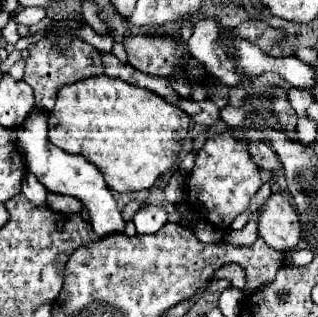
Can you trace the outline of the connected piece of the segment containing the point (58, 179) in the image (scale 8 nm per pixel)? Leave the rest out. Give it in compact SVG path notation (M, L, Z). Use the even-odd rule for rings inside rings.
M44 110L30 112L28 120L24 120L24 124L16 130L16 138L18 138L16 144L24 156L24 164L28 172L32 172L48 192L78 198L86 208L86 212L90 214L90 224L100 238L114 232L122 232L124 230L122 214L118 212L116 200L110 194L110 188L106 186L98 168L92 168L92 164L88 164L88 160L84 160L82 156L72 156L56 148L54 144L48 142L46 136L48 136L48 114Z

